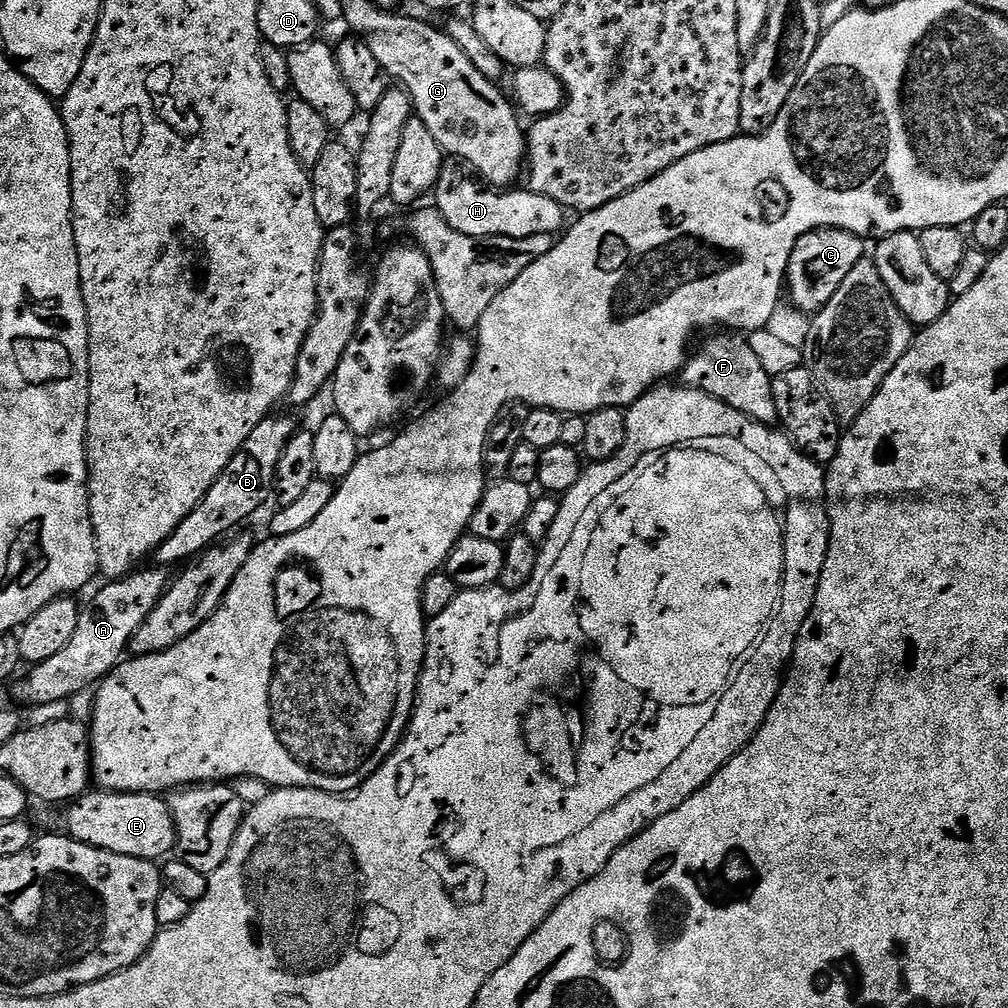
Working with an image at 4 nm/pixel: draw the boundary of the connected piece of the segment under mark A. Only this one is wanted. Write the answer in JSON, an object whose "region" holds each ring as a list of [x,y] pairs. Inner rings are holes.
{"region":[[[141,567],[121,576],[119,580],[104,582],[89,598],[88,605],[85,603],[81,607],[78,627],[67,646],[60,653],[54,654],[54,658],[46,658],[46,662],[31,665],[27,669],[28,677],[25,680],[15,681],[16,696],[25,706],[71,701],[72,696],[79,692],[99,685],[125,659],[138,626],[142,626],[142,622],[150,618],[154,606],[163,598],[170,583],[167,567],[151,567]]]}

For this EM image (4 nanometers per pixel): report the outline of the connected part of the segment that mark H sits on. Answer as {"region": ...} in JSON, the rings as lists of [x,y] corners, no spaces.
{"region":[[[448,156],[434,189],[434,197],[436,196],[434,206],[458,231],[474,238],[486,238],[487,236],[530,238],[534,234],[560,234],[565,231],[566,210],[558,202],[554,202],[554,198],[546,198],[546,194],[538,194],[531,190],[512,191],[516,190],[501,190],[489,184],[474,166],[470,166],[470,162],[459,160],[456,156]]]}

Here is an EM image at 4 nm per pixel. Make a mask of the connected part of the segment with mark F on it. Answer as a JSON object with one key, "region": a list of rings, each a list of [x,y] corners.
{"region":[[[740,334],[709,336],[712,337],[685,360],[682,369],[683,387],[702,390],[760,424],[775,425],[780,415],[774,406],[773,373],[762,364],[758,354],[754,352],[754,346]]]}

